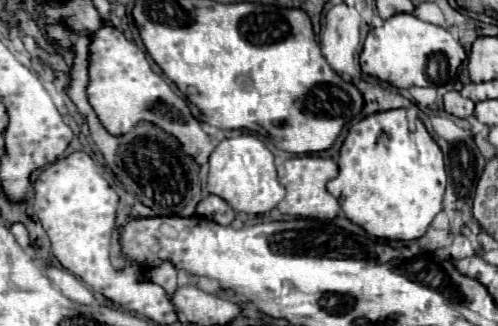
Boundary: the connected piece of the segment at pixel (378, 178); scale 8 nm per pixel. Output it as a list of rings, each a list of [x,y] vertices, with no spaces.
[[[388,110],[366,116],[348,130],[348,136],[340,148],[338,158],[340,174],[328,182],[328,192],[336,196],[346,218],[362,226],[368,234],[386,240],[418,240],[426,234],[434,216],[442,210],[442,198],[446,190],[446,170],[442,150],[432,140],[420,120],[410,128],[406,112]]]

